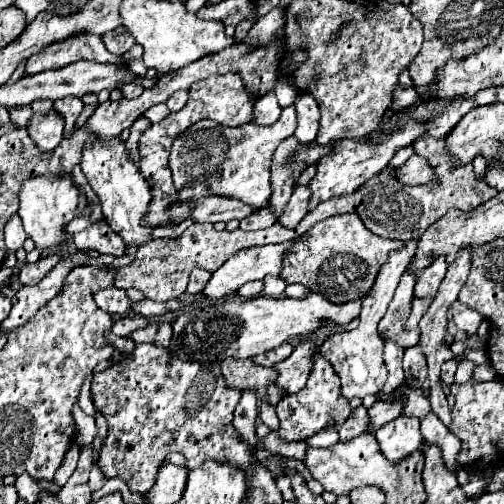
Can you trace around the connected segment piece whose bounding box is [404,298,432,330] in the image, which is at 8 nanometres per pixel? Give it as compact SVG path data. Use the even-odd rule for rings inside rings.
M414 298L412 300L412 310L410 310L410 316L408 316L408 320L406 320L406 324L404 324L404 328L406 330L414 330L416 326L418 326L418 322L420 322L420 318L426 314L426 310L430 308L430 304L432 304L432 300L430 298Z

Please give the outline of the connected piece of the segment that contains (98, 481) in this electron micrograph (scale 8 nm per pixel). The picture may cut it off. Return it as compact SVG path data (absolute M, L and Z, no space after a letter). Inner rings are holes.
M94 464L94 466L92 466L92 472L90 472L90 480L88 480L90 490L94 492L94 490L102 488L102 486L104 486L104 482L106 482L106 476L104 476L104 474L102 474L102 470Z

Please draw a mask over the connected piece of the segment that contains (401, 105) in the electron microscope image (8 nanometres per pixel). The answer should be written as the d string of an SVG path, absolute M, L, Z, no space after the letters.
M397 84L390 104L390 109L393 111L400 111L415 104L417 99L418 94L414 87L402 88L399 84Z

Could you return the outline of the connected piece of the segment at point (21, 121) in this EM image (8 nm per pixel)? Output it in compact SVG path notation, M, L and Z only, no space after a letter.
M18 106L18 108L10 108L10 120L14 120L16 126L28 126L30 118L32 118L32 108L30 106Z

